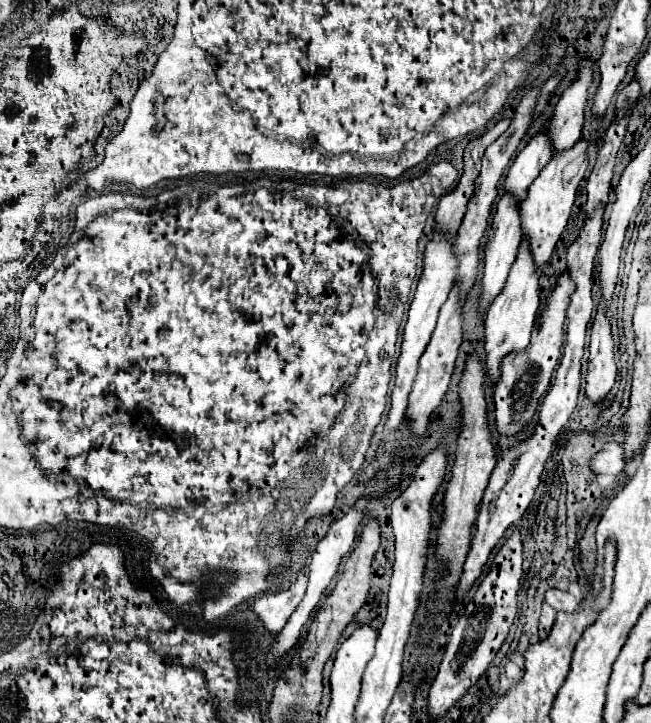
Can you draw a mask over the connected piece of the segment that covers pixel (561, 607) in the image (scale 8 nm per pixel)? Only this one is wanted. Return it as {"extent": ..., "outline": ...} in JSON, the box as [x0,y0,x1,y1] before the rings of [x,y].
{"extent":[545,589,579,613],"outline":[[[549,589],[545,593],[545,601],[555,609],[555,611],[563,611],[563,613],[573,613],[575,607],[579,607],[579,601],[567,593],[567,591],[557,591],[557,589]]]}

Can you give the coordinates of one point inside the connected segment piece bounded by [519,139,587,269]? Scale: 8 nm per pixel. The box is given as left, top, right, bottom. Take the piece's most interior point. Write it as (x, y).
(544, 212)

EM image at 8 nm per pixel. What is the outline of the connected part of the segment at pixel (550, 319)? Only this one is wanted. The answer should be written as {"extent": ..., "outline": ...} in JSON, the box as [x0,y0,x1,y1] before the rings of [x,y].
{"extent":[495,273,575,437],"outline":[[[563,273],[555,291],[547,297],[547,309],[543,311],[527,349],[515,351],[515,355],[507,355],[507,359],[503,359],[503,379],[499,379],[499,387],[495,389],[495,421],[499,435],[511,437],[523,433],[525,425],[533,421],[533,415],[539,409],[539,399],[543,399],[549,389],[553,369],[561,357],[563,311],[567,309],[567,295],[571,289],[575,287],[571,287],[571,279],[567,279],[567,273]]]}

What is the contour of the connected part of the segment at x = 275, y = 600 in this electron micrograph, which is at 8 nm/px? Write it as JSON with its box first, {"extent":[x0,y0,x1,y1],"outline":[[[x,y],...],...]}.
{"extent":[253,565,307,635],"outline":[[[307,565],[303,567],[301,575],[293,579],[287,587],[275,591],[273,595],[263,595],[255,599],[253,611],[267,629],[269,635],[275,635],[283,629],[287,619],[291,617],[291,611],[299,605],[299,599],[303,599],[303,591],[307,589]]]}

